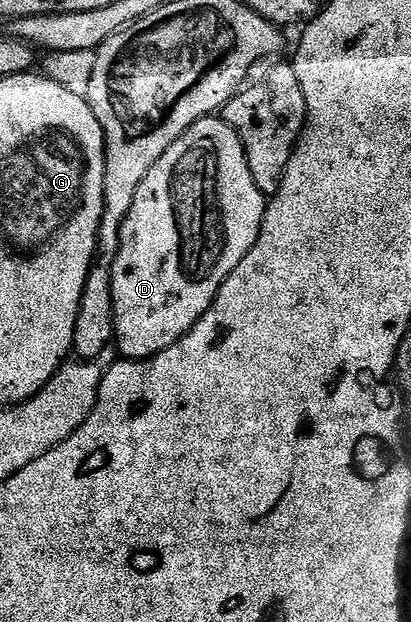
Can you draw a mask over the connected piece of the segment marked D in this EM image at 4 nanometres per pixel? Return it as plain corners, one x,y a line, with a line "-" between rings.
218,116
202,117
153,163
137,187
133,207
121,227
121,243
113,265
115,340
120,358
144,361
173,347
209,311
217,291
257,243
268,198
253,183
247,152
235,128

